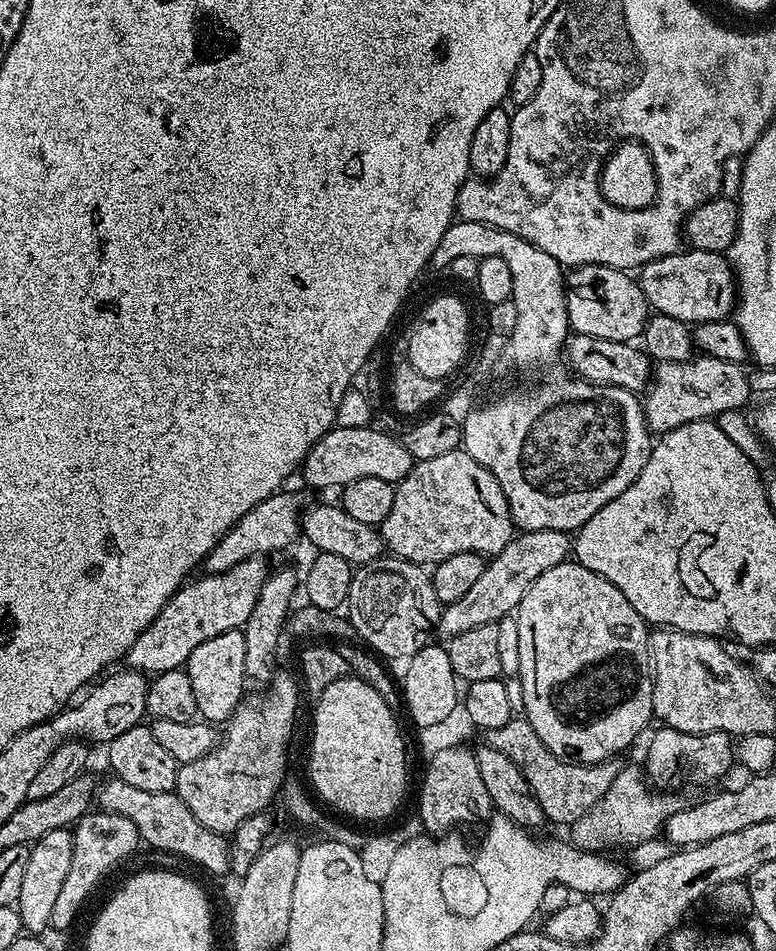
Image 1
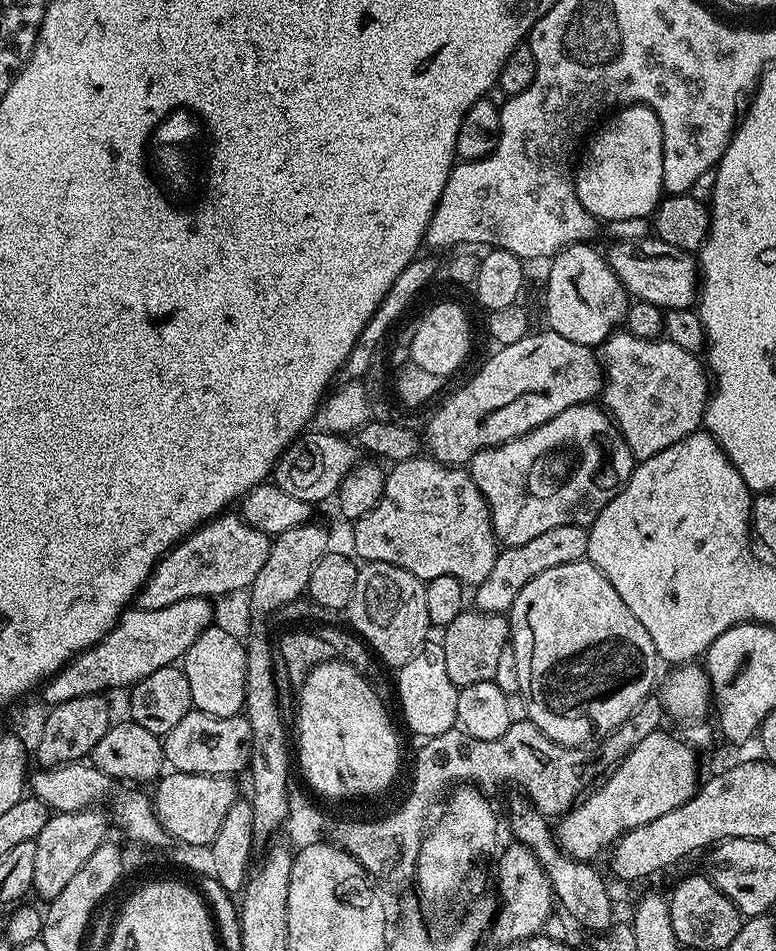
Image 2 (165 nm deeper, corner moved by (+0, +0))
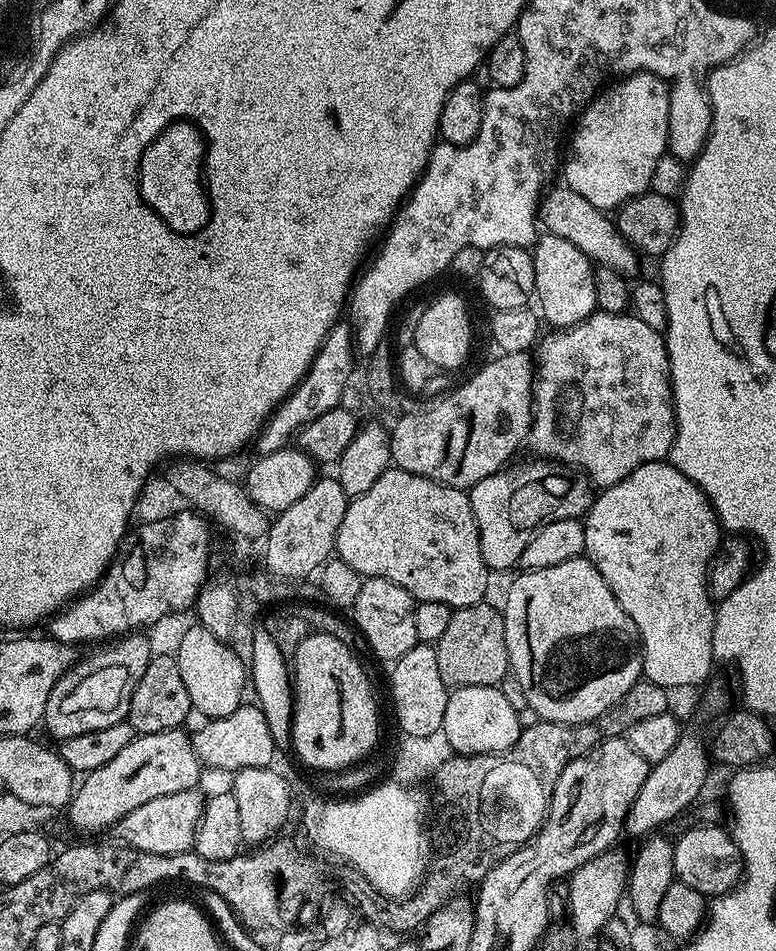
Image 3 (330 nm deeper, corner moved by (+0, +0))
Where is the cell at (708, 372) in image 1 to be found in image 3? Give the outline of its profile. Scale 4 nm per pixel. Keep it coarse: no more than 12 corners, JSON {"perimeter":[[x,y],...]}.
{"perimeter":[[599,310],[538,344],[527,447],[612,487],[676,437],[668,346]]}

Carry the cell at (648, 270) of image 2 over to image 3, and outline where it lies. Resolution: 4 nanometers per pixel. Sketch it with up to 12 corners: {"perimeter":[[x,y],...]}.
{"perimeter":[[549,187],[543,231],[635,277],[638,253],[582,194]]}

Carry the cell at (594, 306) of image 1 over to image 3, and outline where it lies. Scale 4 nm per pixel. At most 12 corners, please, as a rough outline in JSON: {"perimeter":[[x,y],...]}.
{"perimeter":[[566,238],[531,253],[545,325],[572,328],[597,311],[594,265]]}

